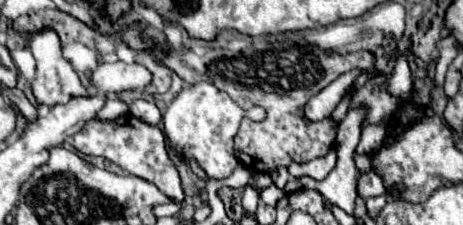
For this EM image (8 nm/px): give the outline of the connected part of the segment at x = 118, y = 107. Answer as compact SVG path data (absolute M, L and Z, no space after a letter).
M111 96L111 98L107 98L105 100L105 106L97 112L97 120L115 120L115 118L119 118L119 116L123 116L123 114L127 114L129 112L129 108L127 108L127 104L125 102L121 102L119 98L115 98L115 96Z

